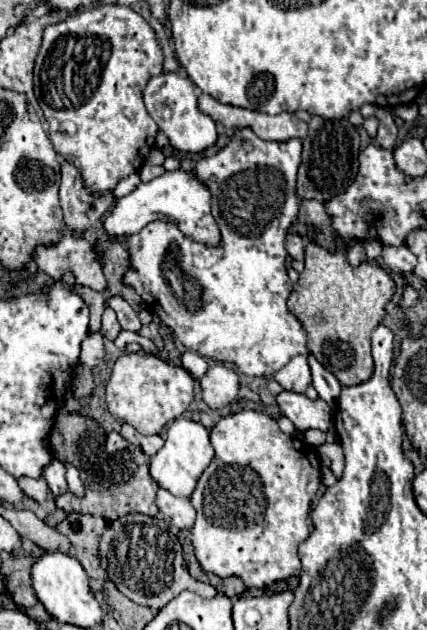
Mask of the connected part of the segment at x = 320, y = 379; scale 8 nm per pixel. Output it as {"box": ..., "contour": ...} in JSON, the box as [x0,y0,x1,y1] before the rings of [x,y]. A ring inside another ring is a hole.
{"box":[308,354,340,408],"contour":[[[312,354],[308,356],[308,362],[310,362],[310,368],[312,368],[312,386],[316,388],[318,396],[322,400],[326,400],[332,408],[336,406],[336,400],[340,396],[340,382],[336,380],[336,376],[332,372],[328,372]]]}

